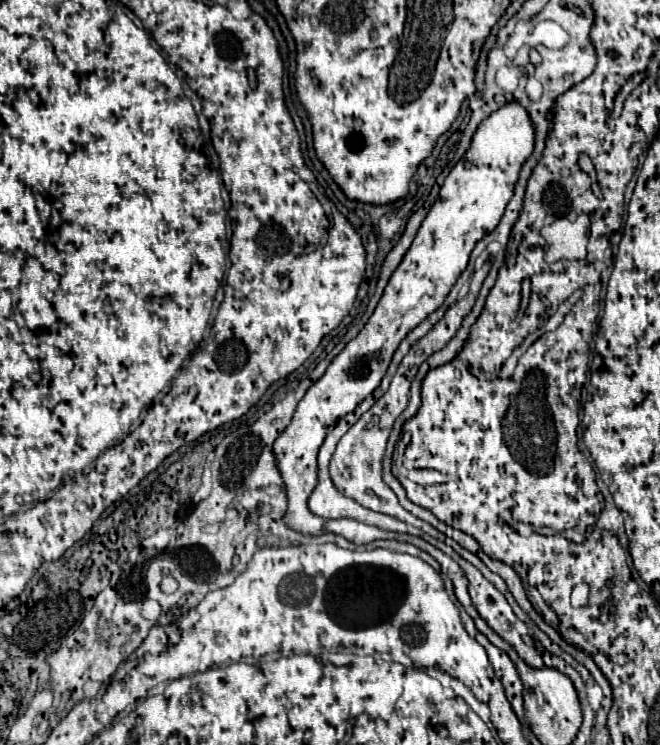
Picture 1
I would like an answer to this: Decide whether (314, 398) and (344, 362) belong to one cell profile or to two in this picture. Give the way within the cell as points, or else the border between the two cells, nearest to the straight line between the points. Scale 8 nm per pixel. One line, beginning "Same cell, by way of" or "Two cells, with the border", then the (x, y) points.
Same cell, by way of (329, 379)

